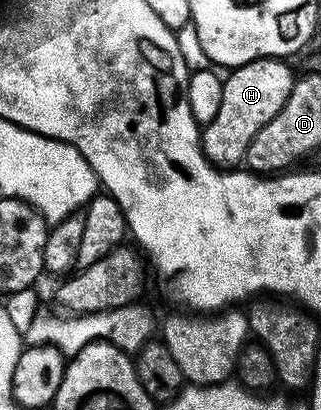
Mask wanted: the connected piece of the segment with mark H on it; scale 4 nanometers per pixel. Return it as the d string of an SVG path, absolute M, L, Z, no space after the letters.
M256 58L242 66L230 69L222 81L223 100L213 122L204 123L201 149L207 160L218 168L237 168L245 161L251 140L267 120L271 120L287 104L293 91L295 73L284 58Z

